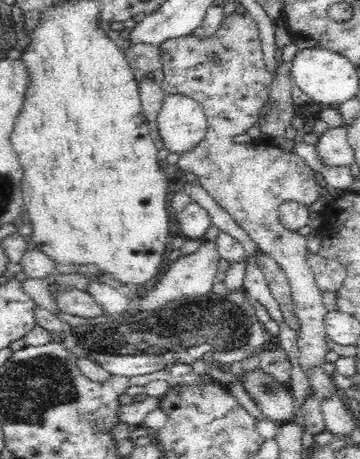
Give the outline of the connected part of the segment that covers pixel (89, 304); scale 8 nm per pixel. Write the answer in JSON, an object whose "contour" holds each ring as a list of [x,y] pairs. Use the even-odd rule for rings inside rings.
{"contour":[[[75,288],[64,289],[58,296],[53,298],[62,313],[73,316],[82,316],[85,319],[106,316],[102,307],[98,306],[88,292],[83,292]]]}

